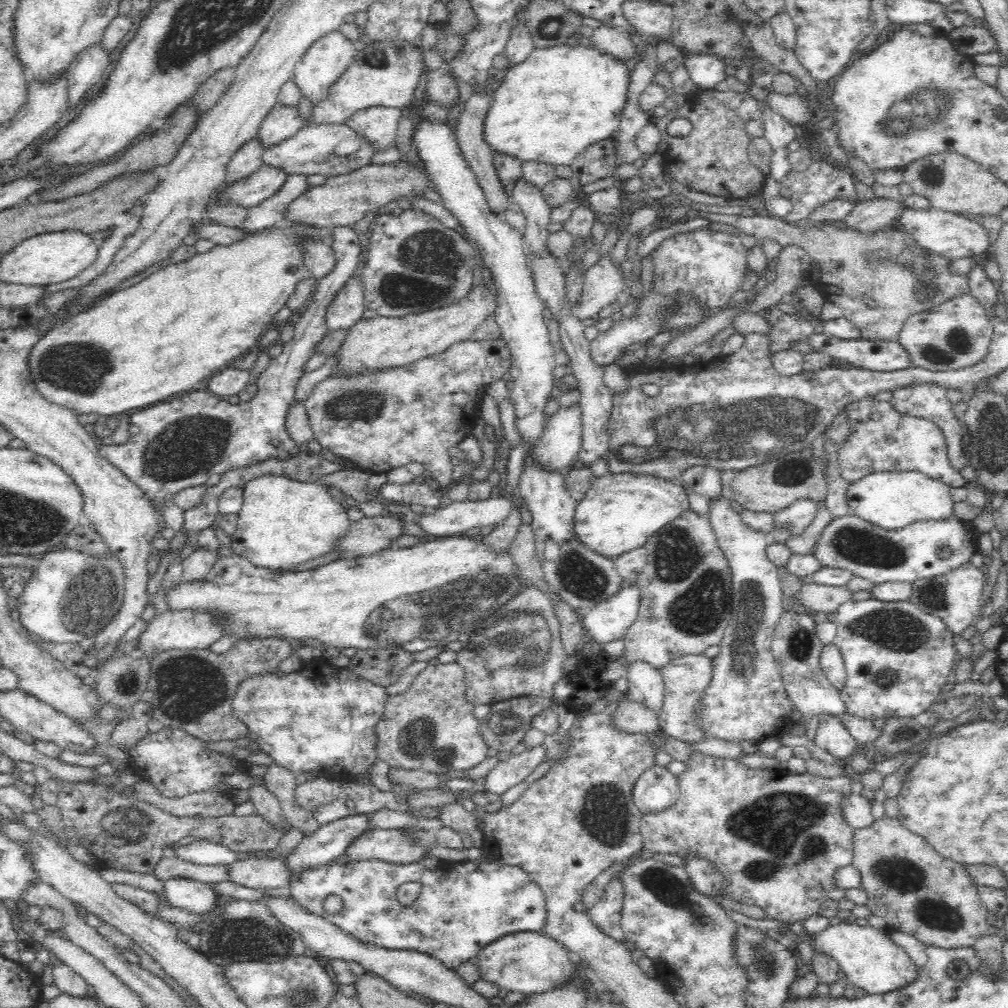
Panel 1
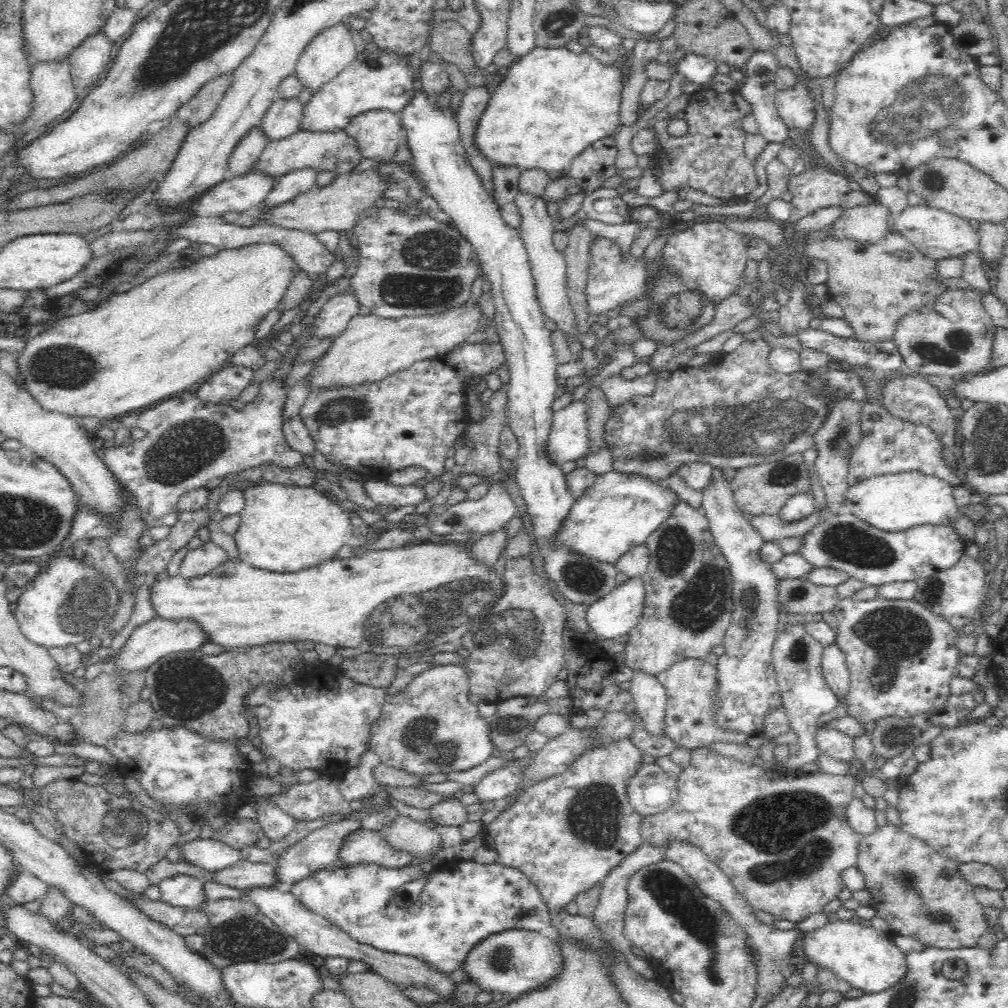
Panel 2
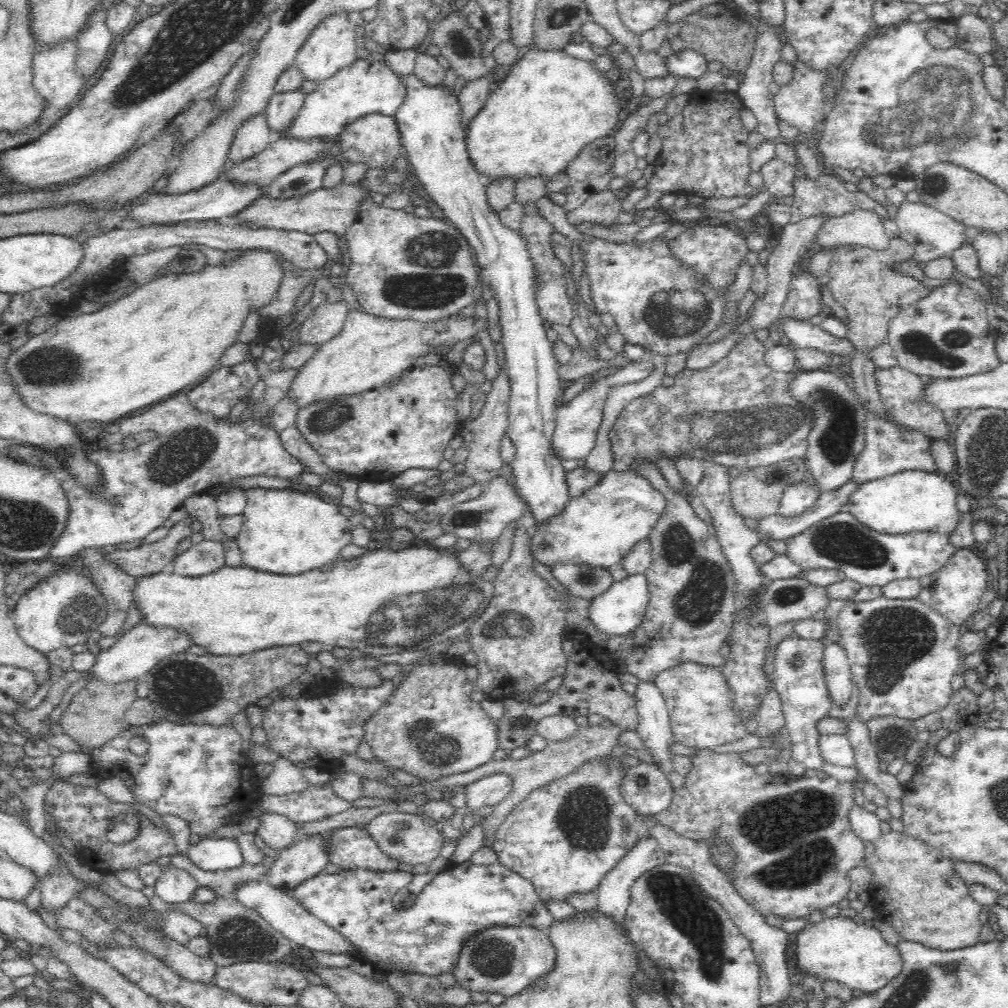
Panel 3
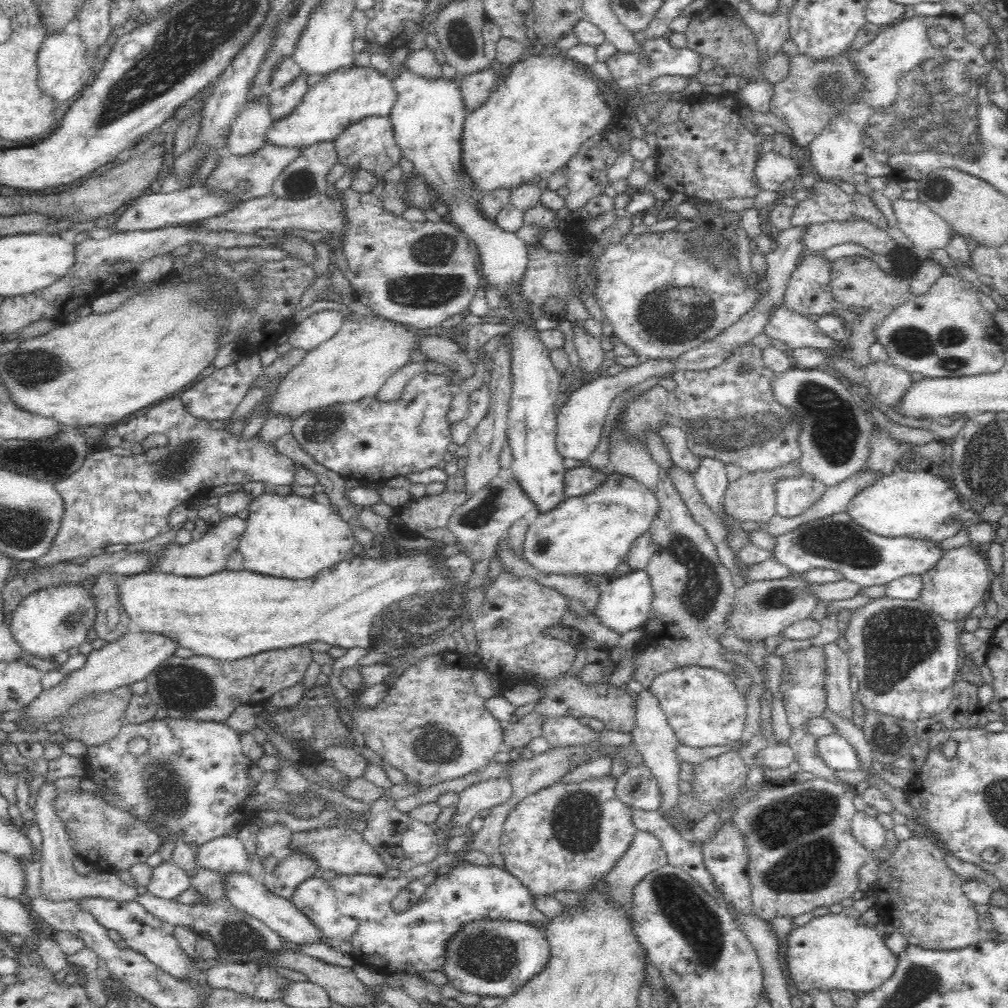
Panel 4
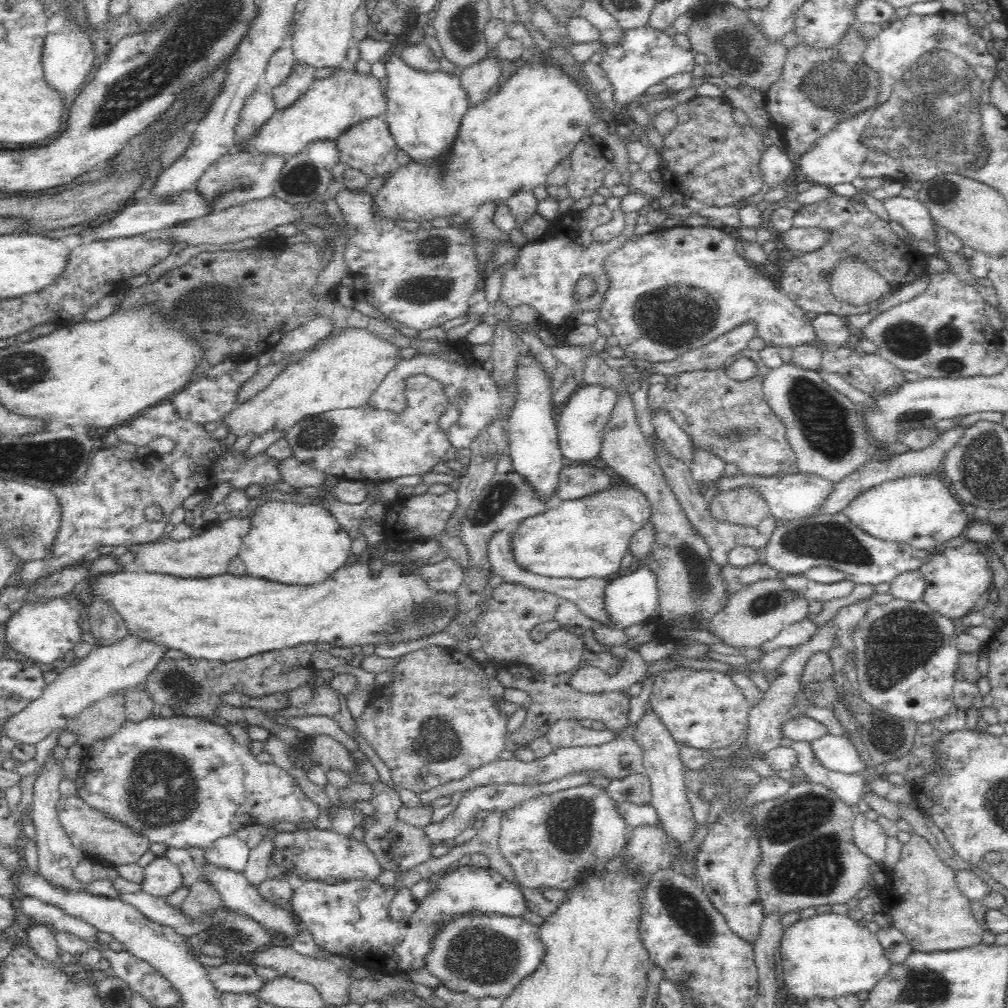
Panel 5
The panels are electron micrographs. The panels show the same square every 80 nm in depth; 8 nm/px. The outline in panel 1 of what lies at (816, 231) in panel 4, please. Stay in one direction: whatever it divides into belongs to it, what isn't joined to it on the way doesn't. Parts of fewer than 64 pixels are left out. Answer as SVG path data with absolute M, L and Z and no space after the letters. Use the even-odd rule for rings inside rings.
M875 197L856 202L851 214L841 223L846 228L861 232L876 232L894 226L896 220L908 208L902 200L896 198Z

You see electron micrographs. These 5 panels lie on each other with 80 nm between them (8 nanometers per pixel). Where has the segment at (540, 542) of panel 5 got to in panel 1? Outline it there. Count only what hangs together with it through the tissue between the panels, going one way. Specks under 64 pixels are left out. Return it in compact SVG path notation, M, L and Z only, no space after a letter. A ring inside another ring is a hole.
M608 472L608 474L597 477L594 485L586 492L584 498L578 502L576 514L574 514L574 519L576 519L574 533L598 553L615 559L622 553L644 547L653 534L664 528L666 524L680 518L686 510L690 510L690 496L688 496L686 487L681 484L680 480L665 479L660 475L612 474Z

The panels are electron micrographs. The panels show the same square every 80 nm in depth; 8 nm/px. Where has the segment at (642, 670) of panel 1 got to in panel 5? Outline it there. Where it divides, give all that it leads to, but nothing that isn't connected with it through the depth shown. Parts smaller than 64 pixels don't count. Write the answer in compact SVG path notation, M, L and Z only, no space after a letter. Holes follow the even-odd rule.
M650 703L646 706L644 714L640 716L640 720L636 722L632 739L642 748L644 770L652 781L651 805L657 810L659 818L663 821L666 835L682 845L692 839L697 825L686 796L685 780L683 779L685 767L681 760L680 746Z

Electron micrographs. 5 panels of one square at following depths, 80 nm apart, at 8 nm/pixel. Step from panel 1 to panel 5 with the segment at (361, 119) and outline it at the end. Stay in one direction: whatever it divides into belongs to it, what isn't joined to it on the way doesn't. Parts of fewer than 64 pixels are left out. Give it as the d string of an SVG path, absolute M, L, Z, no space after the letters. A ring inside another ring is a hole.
M370 117L349 126L336 140L340 162L361 170L371 178L391 173L399 168L396 154L399 148L384 117Z

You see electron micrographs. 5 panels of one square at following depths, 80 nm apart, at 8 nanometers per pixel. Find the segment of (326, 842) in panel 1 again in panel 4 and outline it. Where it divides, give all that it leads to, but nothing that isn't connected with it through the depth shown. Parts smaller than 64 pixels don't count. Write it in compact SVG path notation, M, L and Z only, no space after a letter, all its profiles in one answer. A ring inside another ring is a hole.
M292 849L289 853L282 852L280 860L276 866L266 875L264 875L264 885L270 891L282 895L282 897L290 899L293 892L299 884L302 884L307 878L312 878L314 875L319 874L320 863L314 857L314 853L308 851L300 851L300 849Z

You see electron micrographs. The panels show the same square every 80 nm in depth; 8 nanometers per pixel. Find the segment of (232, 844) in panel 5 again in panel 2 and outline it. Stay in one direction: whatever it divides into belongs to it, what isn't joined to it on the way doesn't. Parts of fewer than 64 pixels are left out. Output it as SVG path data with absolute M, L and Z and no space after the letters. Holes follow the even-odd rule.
M208 838L186 842L182 846L181 856L190 864L213 871L226 868L241 859L239 850Z

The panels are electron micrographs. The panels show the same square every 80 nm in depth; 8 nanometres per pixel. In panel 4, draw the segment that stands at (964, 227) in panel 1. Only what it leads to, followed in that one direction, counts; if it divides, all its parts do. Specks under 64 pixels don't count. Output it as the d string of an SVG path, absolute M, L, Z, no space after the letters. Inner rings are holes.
M898 199L892 202L898 227L905 239L912 242L910 252L918 262L931 258L934 250L945 250L958 236L957 231L942 216L916 200Z

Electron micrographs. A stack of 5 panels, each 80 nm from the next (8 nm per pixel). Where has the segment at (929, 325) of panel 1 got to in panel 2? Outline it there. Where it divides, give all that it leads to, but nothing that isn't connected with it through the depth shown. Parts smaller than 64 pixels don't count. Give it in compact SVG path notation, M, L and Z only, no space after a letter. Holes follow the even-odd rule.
M951 289L936 301L906 314L898 322L893 341L905 359L905 367L944 378L988 366L996 327L978 293Z

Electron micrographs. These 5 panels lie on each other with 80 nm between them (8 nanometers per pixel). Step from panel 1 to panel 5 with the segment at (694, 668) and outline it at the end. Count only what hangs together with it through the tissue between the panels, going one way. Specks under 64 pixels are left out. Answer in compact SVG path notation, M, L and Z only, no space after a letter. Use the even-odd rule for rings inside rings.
M675 668L660 673L652 682L649 703L669 728L679 746L724 749L738 740L748 728L752 706L732 679L718 670Z

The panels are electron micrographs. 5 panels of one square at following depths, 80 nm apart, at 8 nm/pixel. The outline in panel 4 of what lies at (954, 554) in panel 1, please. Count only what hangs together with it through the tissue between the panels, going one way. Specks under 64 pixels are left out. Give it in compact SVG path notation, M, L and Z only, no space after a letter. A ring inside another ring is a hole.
M846 511L831 514L822 520L808 522L794 532L786 532L776 538L776 550L772 555L780 563L788 565L790 572L801 575L813 568L830 568L843 574L843 578L868 586L887 585L904 576L921 576L936 568L946 554L940 541L928 537L882 536L860 526Z

